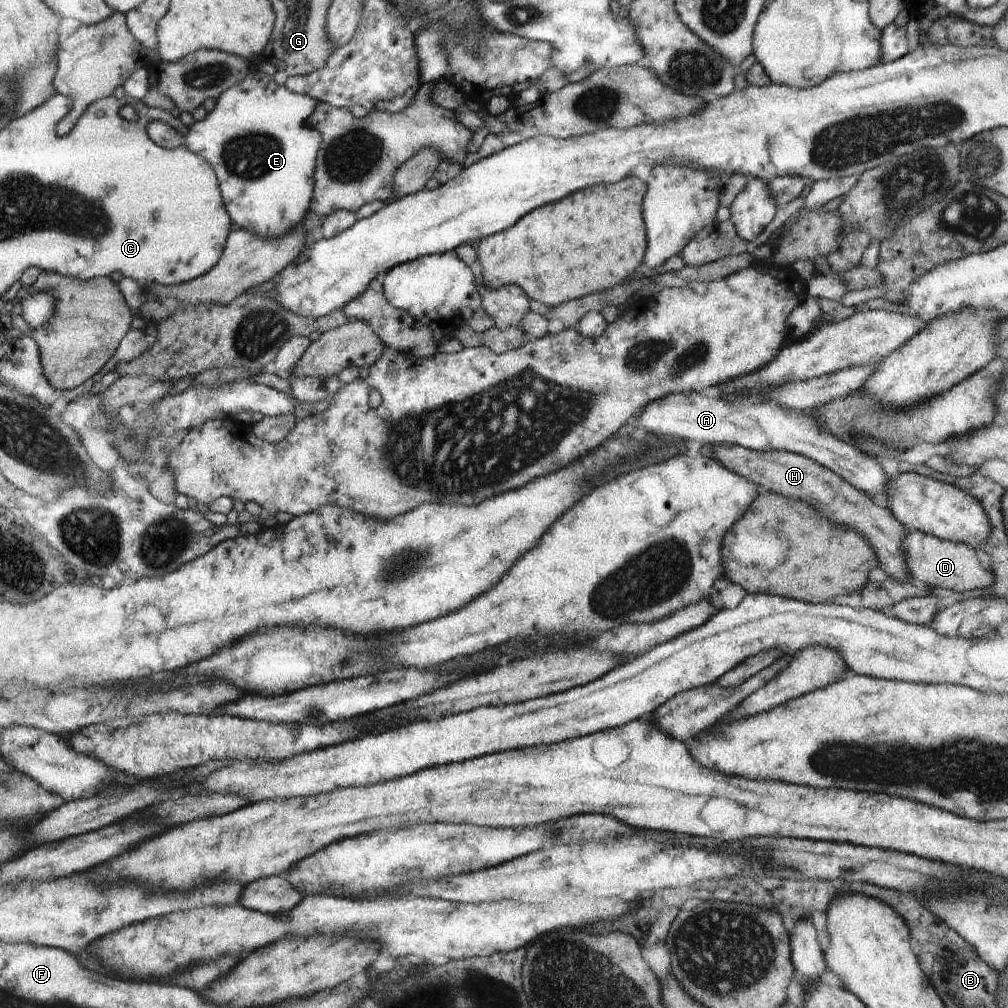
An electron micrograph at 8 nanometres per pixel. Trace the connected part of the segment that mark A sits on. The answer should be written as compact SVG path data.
M680 392L650 402L637 415L640 427L656 436L677 437L685 440L727 445L737 445L756 451L791 451L806 456L828 470L832 470L854 488L876 498L886 498L886 484L892 480L880 462L866 456L858 448L843 442L820 428L816 414L790 408L772 408L768 401L752 400L747 397L722 399L711 393Z

